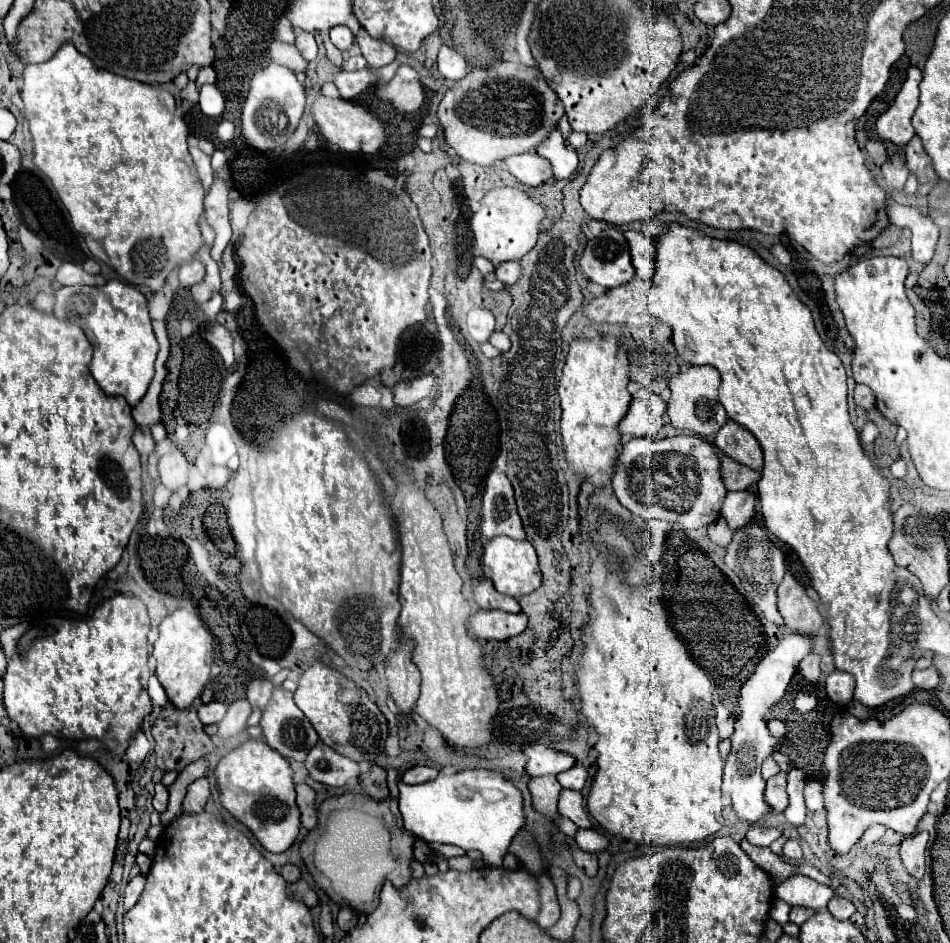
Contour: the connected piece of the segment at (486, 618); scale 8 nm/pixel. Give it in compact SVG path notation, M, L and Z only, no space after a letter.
M480 609L470 619L470 633L478 639L496 639L506 641L514 635L520 635L526 629L528 617L520 613L506 613L498 609Z

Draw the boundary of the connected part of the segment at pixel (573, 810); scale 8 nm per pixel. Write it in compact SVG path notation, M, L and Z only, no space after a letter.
M562 789L560 799L558 799L558 813L572 819L578 827L592 827L590 819L588 819L588 811L584 805L584 797L580 791L570 791L570 789Z

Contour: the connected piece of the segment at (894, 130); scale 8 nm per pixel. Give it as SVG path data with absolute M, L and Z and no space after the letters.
M916 67L908 69L908 79L904 81L900 93L888 111L884 111L876 121L876 131L880 139L892 141L898 147L906 147L908 141L916 135L910 119L918 107L918 85L922 81L922 71Z

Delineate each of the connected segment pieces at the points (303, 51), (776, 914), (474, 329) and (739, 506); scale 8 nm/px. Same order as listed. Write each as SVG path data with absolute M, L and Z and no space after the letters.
M298 33L298 35L296 35L296 47L298 47L300 55L302 55L306 61L316 59L316 55L318 55L316 39L314 39L314 35L310 35L310 33Z
M774 899L772 903L772 909L770 909L770 916L780 925L784 925L789 922L789 913L792 907L780 899Z
M472 309L468 313L466 325L468 325L468 333L472 335L472 339L476 339L478 343L484 343L494 331L494 315L488 309Z
M728 491L722 501L720 515L726 519L732 531L738 531L750 523L754 517L756 497L752 491Z

